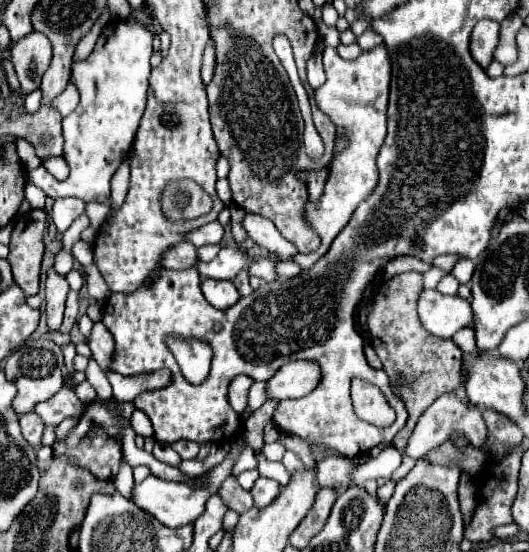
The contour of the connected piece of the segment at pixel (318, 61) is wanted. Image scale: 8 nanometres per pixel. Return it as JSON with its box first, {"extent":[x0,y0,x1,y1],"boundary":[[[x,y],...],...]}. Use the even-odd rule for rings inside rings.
{"extent":[308,47,326,89],"boundary":[[[318,47],[308,61],[308,83],[312,85],[312,89],[318,89],[324,85],[324,81],[326,81],[326,77],[324,77],[324,69],[322,69],[322,49]]]}

